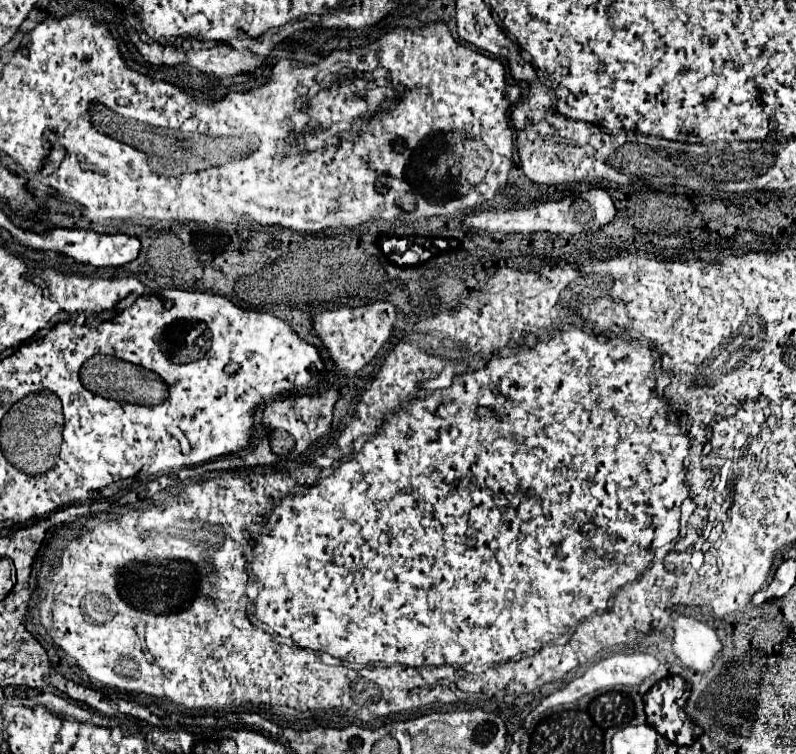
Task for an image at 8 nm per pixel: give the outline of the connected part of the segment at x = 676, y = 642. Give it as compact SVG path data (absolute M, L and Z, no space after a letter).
M679 616L673 620L673 652L683 666L705 672L711 668L711 662L719 650L721 642L715 630L707 624L689 616Z

